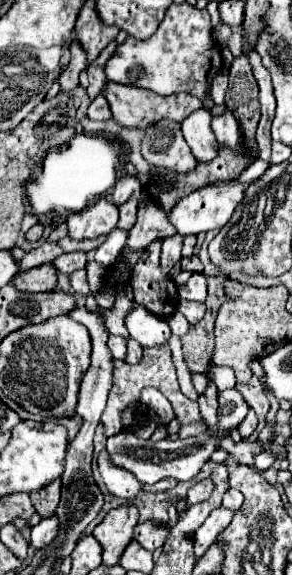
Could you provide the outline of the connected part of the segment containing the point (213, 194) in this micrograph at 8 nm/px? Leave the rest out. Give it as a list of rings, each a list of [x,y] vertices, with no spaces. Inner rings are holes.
[[[227,182],[227,184],[219,184],[219,186],[207,184],[195,192],[191,192],[189,196],[185,196],[181,202],[177,202],[177,206],[169,214],[169,222],[177,228],[177,232],[181,232],[181,236],[223,228],[229,222],[229,218],[233,216],[235,208],[243,202],[247,186],[249,186],[249,182]]]

